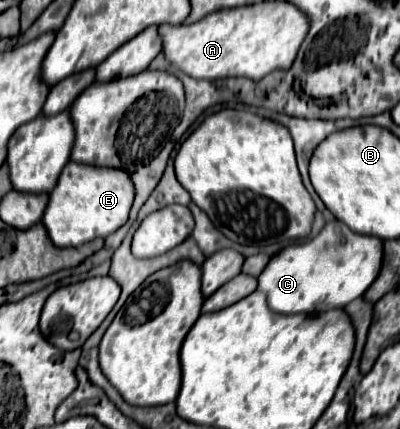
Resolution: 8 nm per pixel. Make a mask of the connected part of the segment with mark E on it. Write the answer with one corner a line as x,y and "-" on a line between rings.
71,160
63,168
57,186
49,194
49,204
43,216
45,228
49,230
49,238
53,238
53,244
65,248
81,246
81,242
89,242
97,236
109,236
127,222
133,196
133,182
125,170
85,166

